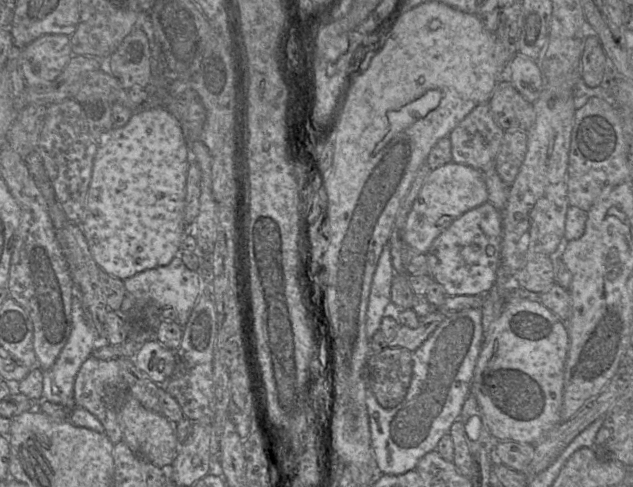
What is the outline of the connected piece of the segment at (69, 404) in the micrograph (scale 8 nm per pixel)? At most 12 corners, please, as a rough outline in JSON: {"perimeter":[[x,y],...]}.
{"perimeter":[[78,296],[72,330],[43,371],[43,401],[69,412],[82,364],[100,343]]}

